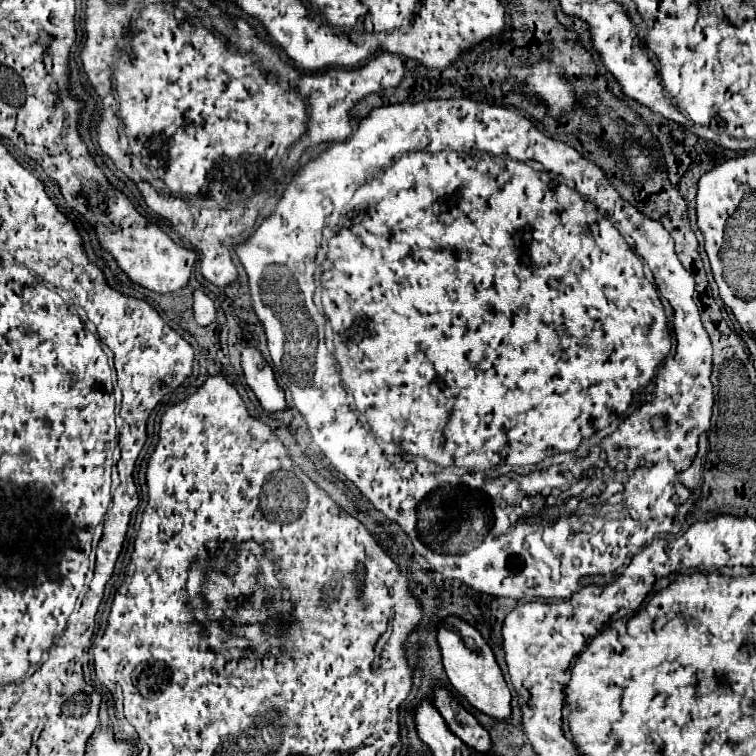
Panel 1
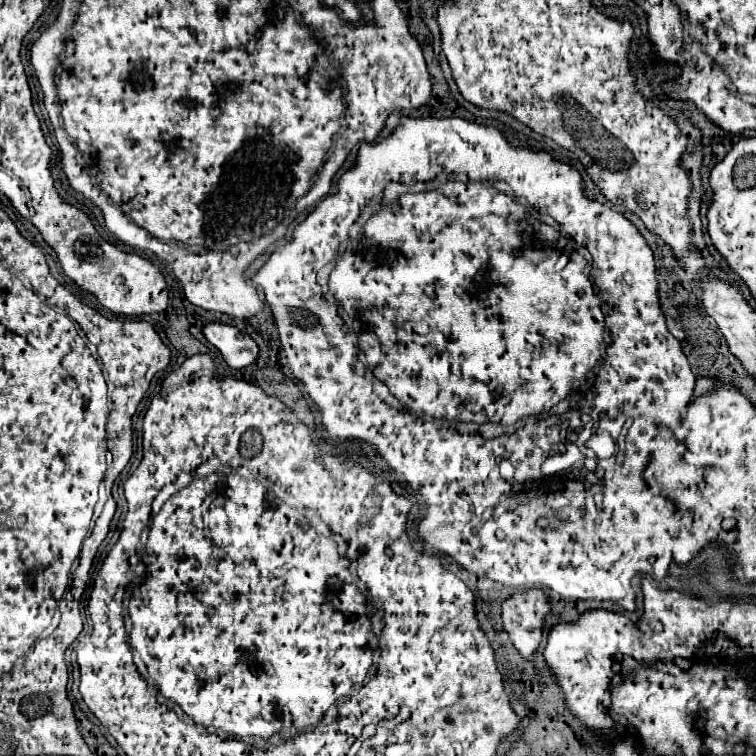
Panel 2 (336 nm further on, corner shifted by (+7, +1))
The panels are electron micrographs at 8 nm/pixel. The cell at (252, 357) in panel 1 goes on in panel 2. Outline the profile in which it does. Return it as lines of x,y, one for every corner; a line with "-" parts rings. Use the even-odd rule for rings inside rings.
209,323
203,327
203,333
211,345
215,345
229,367
243,369
257,361
259,345
251,339
251,335
239,331
233,325
225,323

